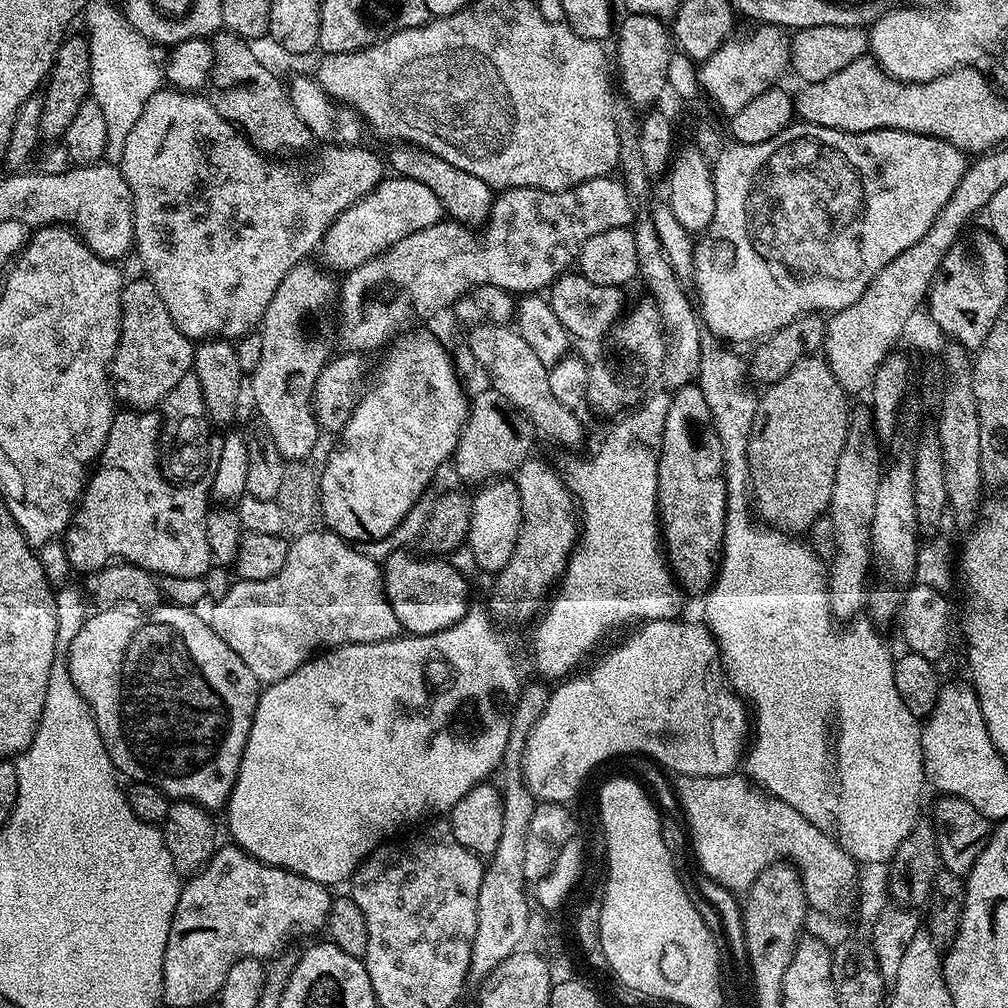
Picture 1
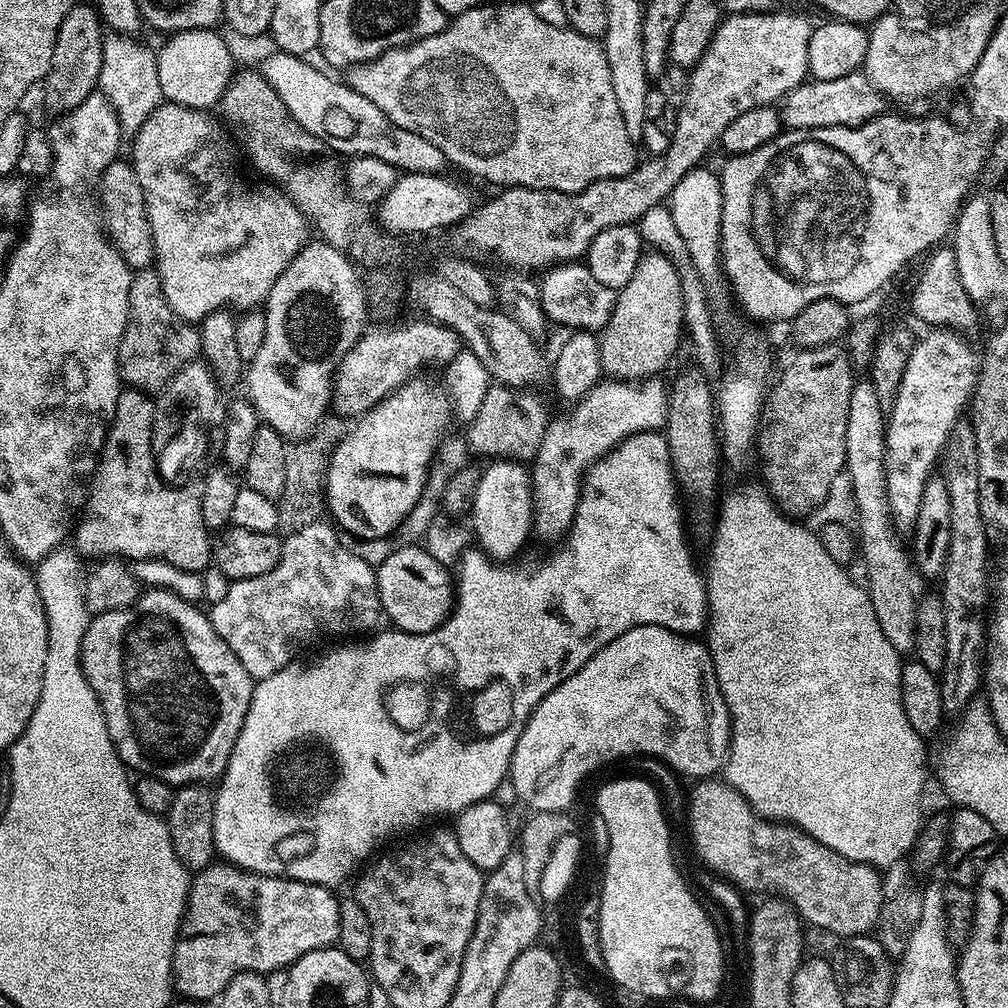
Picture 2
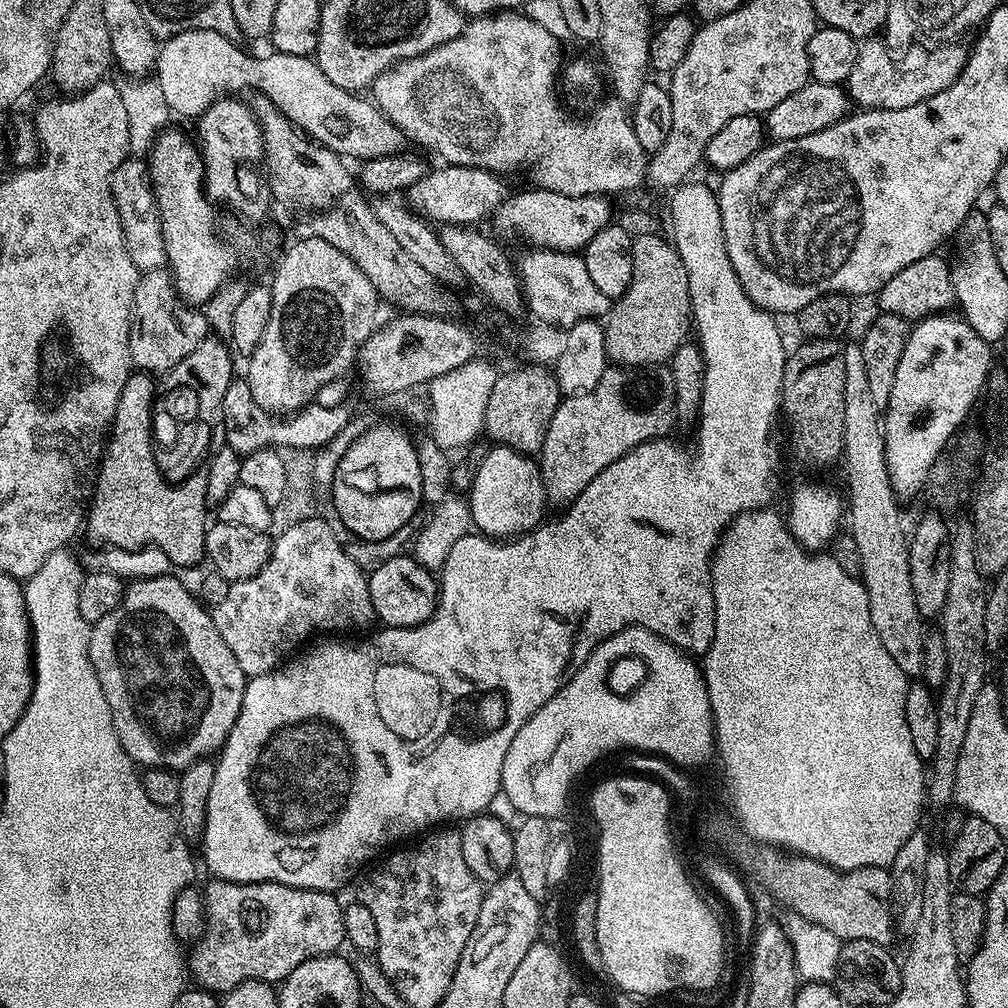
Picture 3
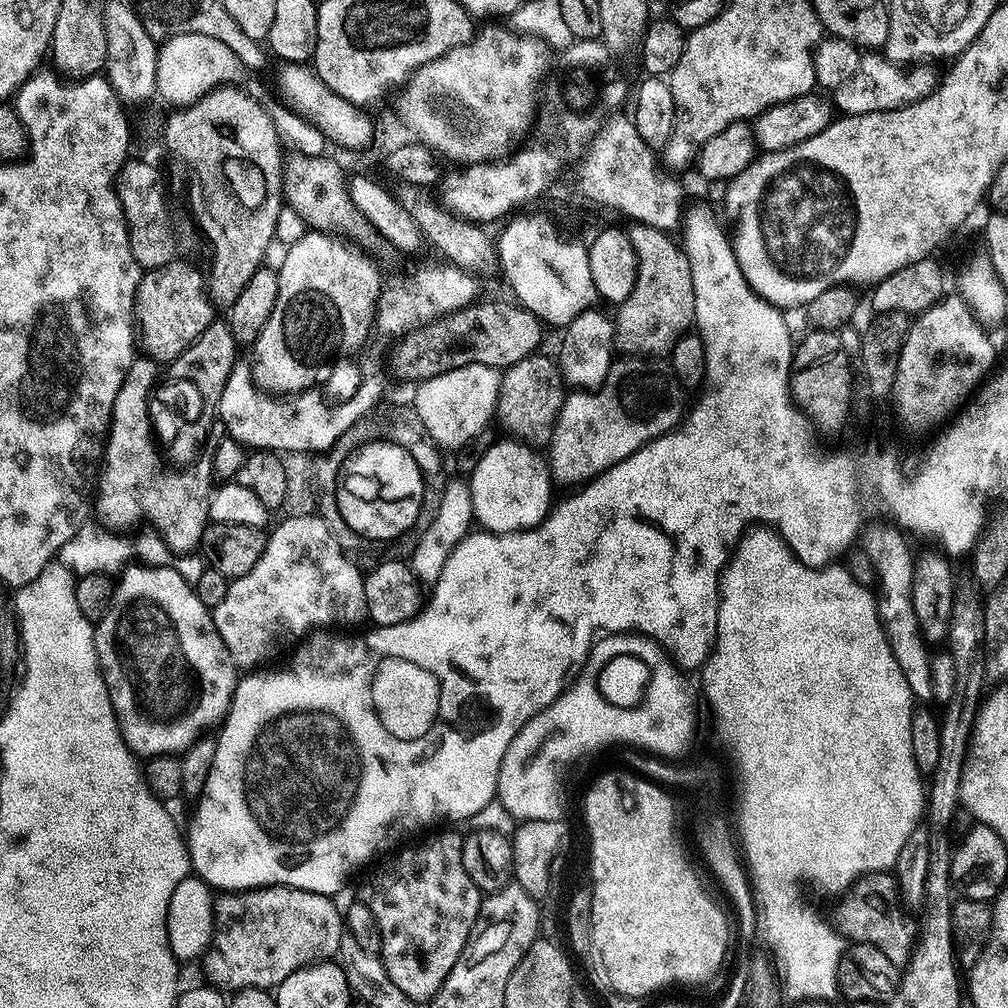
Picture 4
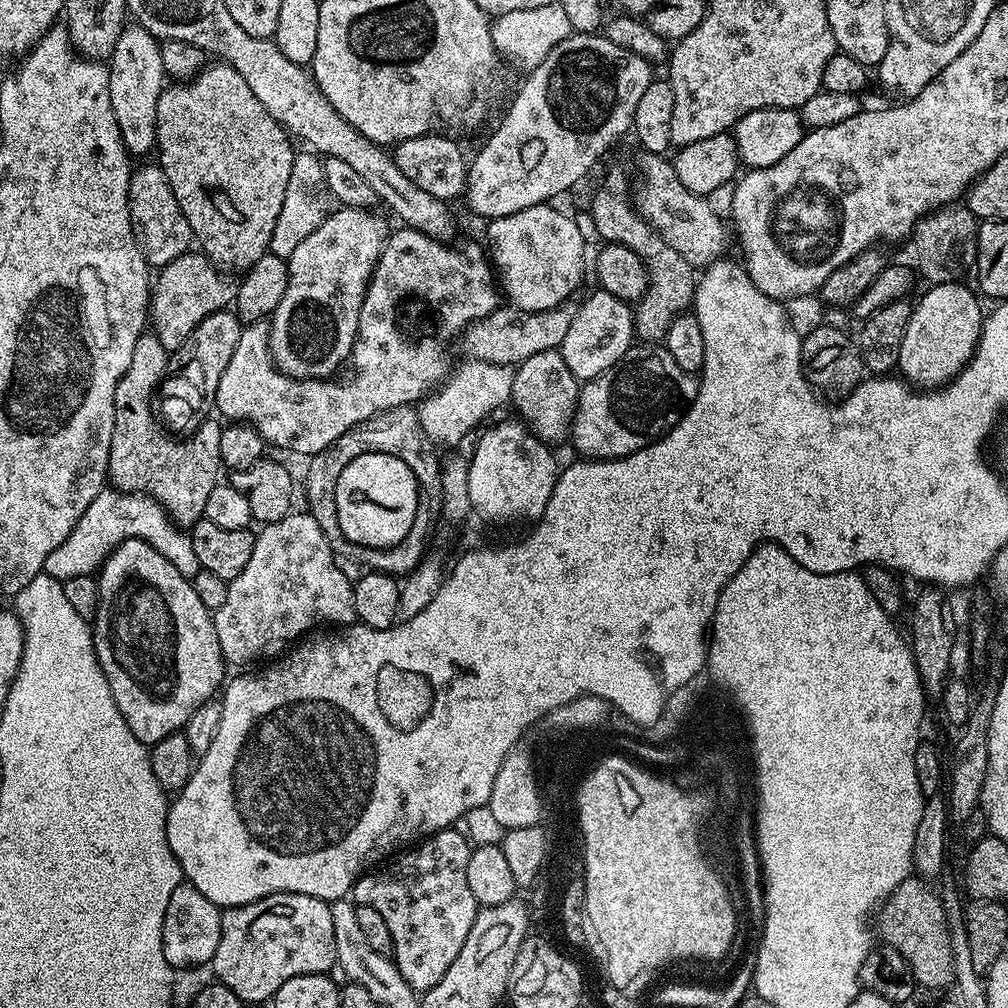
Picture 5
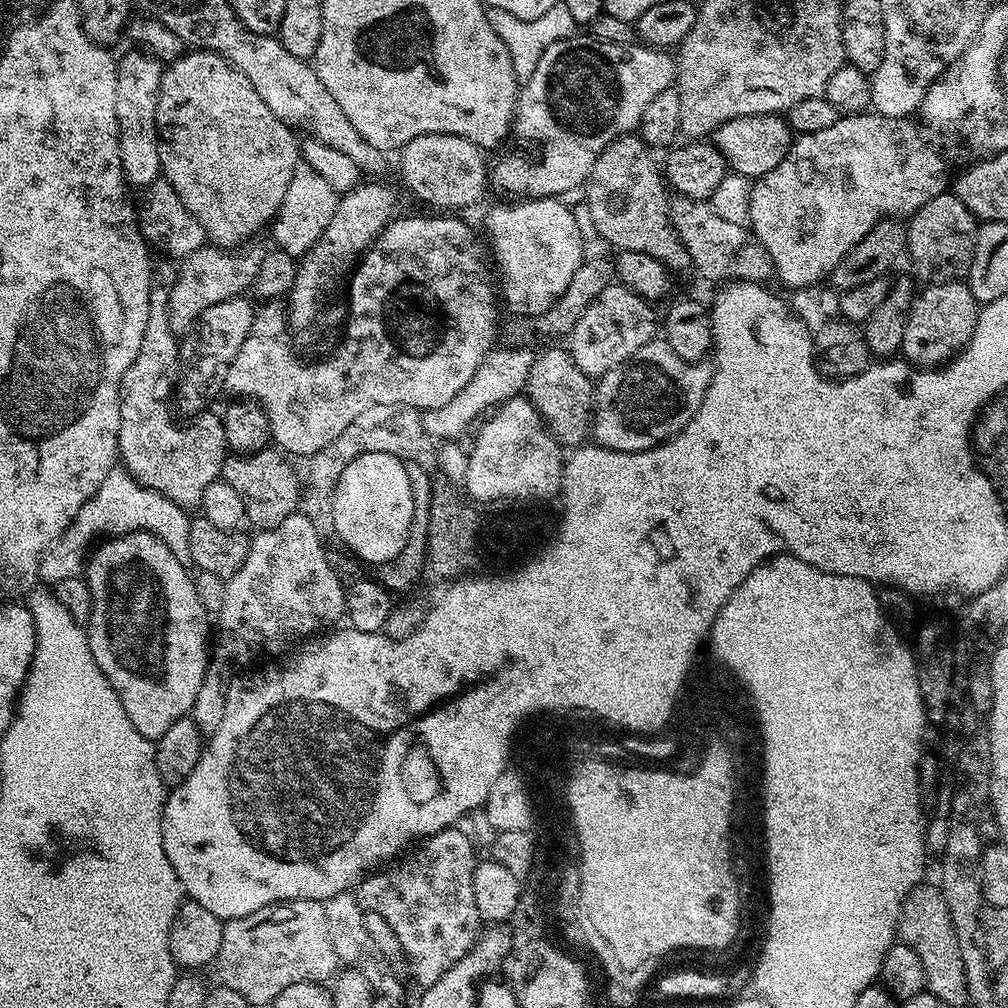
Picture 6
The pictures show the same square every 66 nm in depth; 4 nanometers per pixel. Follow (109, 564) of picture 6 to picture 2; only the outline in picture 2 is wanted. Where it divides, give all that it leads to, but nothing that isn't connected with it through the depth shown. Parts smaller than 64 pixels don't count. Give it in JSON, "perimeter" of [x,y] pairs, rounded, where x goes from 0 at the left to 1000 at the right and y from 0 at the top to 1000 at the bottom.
{"perimeter":[[[147,583],[130,603],[90,612],[85,629],[79,638],[79,656],[85,669],[85,677],[89,677],[101,700],[101,708],[105,712],[105,724],[109,724],[109,736],[113,736],[119,755],[128,764],[136,762],[136,767],[152,770],[172,780],[197,779],[199,776],[208,776],[206,774],[217,775],[228,756],[228,748],[232,744],[232,738],[236,736],[236,728],[244,716],[244,704],[248,704],[250,695],[252,676],[249,669],[244,665],[244,661],[240,661],[240,657],[236,657],[232,645],[228,645],[224,637],[220,637],[220,633],[212,625],[207,608],[203,604],[201,607],[200,604],[201,602],[177,593],[177,589],[172,587],[160,583]]]}

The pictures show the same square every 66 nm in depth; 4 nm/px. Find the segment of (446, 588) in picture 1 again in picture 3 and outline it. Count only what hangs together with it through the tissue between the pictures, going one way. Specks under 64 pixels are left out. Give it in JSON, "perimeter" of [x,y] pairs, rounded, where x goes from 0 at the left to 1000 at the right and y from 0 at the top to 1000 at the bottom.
{"perimeter":[[[408,551],[389,552],[381,556],[365,571],[367,597],[373,606],[373,615],[386,623],[410,623],[429,612],[433,604],[435,575]]]}

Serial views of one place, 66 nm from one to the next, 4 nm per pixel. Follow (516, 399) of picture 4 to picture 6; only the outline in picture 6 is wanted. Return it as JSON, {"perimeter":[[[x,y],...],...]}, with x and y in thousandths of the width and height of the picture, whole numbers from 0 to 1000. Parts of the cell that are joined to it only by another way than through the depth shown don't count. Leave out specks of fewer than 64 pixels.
{"perimeter":[[[563,344],[544,345],[531,354],[522,392],[534,407],[549,435],[561,445],[570,446],[584,436],[589,404],[589,377],[577,367],[573,367]]]}

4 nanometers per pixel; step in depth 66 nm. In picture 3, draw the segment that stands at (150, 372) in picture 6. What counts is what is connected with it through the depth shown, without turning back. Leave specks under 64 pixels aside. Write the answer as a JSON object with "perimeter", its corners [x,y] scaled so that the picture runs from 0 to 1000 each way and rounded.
{"perimeter":[[[135,367],[128,372],[125,383],[121,383],[121,395],[117,395],[117,407],[111,416],[109,432],[105,438],[99,463],[95,469],[95,479],[93,481],[89,503],[85,509],[85,528],[87,524],[88,534],[96,536],[99,539],[96,541],[99,542],[110,542],[112,544],[145,544],[150,542],[161,546],[161,550],[165,550],[165,554],[169,554],[169,558],[180,560],[181,562],[194,562],[203,555],[202,530],[205,528],[208,519],[208,501],[206,499],[206,491],[204,490],[206,474],[205,471],[198,470],[198,472],[190,472],[188,476],[181,477],[180,480],[166,480],[163,477],[163,472],[159,469],[158,462],[155,461],[155,448],[151,445],[151,437],[153,440],[153,381],[151,385],[151,377],[152,374],[148,370],[142,367]]]}

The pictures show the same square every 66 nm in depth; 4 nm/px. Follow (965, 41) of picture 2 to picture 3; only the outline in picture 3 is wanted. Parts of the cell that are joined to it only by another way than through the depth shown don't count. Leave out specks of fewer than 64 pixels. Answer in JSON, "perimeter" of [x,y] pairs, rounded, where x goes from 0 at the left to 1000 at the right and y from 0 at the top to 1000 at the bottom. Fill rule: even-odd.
{"perimeter":[[[861,38],[850,47],[847,69],[839,80],[842,100],[854,108],[878,107],[895,109],[907,105],[943,85],[960,60],[960,52],[952,42],[937,42],[918,56],[909,56],[902,63],[888,63],[881,57],[882,49],[873,38]],[[874,40],[874,41],[873,41]],[[878,48],[878,49],[877,49]],[[881,51],[881,52],[880,52]]]}

